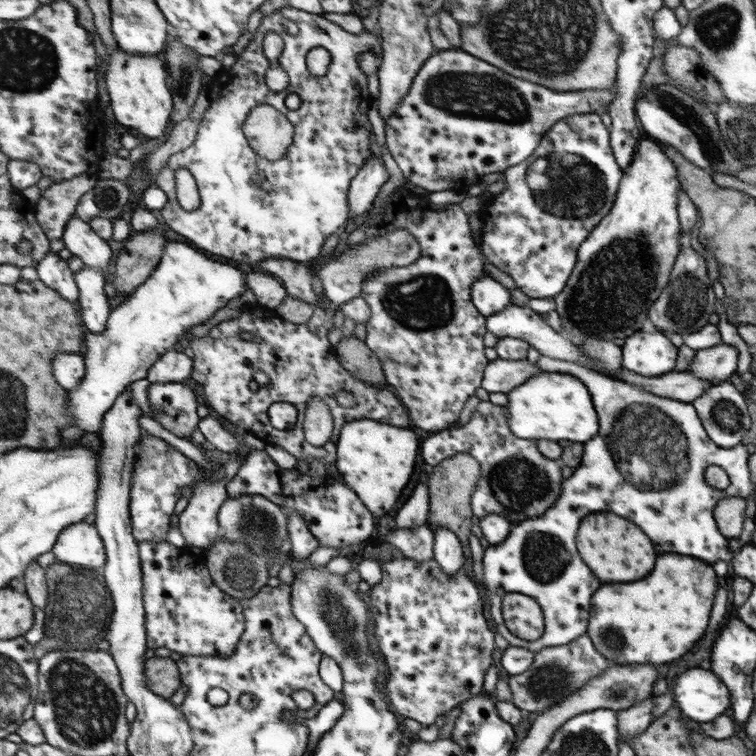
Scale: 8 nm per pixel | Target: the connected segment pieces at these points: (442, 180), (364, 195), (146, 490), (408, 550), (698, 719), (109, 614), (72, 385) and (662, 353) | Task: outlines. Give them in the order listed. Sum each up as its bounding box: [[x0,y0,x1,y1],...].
[[386,50,617,193],[349,158,390,218],[132,432,198,542],[380,525,435,563],[673,670,733,725],[37,563,117,655],[54,353,88,391],[622,332,676,376]]

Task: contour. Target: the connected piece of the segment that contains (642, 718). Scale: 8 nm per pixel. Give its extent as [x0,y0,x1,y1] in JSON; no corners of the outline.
[618,697,654,745]

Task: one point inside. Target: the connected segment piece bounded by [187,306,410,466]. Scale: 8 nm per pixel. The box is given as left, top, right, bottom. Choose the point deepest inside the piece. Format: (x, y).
(287, 362)

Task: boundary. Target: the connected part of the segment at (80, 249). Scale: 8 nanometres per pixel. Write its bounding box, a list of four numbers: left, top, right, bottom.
[63,214,114,270]

